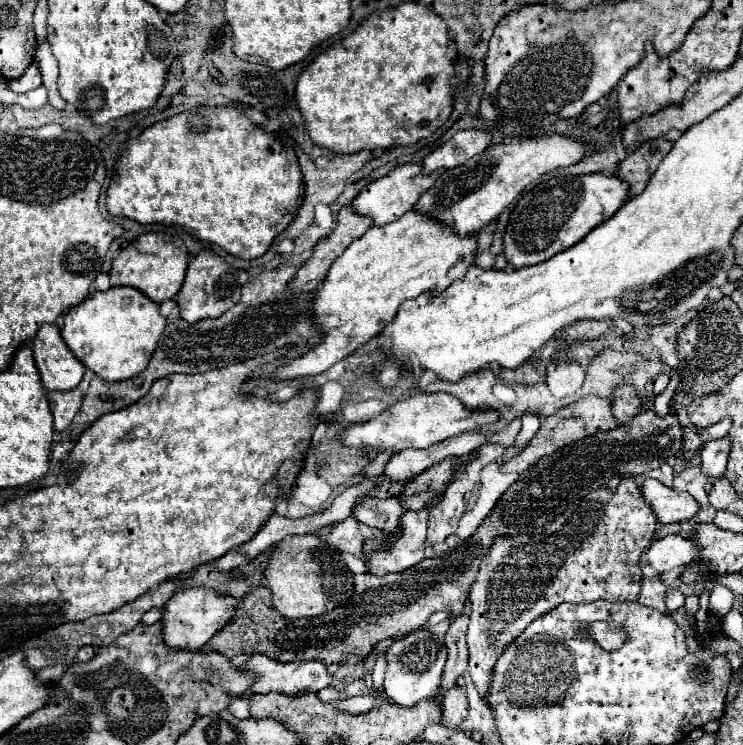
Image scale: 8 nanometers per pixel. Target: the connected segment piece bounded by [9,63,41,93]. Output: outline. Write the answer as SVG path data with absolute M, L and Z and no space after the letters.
M35 63L19 79L9 81L9 89L13 93L27 93L27 91L31 91L31 89L35 89L39 85L41 85L41 73L39 73L39 69L37 69Z

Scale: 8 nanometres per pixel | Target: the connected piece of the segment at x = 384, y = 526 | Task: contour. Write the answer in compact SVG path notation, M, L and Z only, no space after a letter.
M401 497L391 499L367 499L357 509L353 509L353 517L357 517L361 523L383 531L385 535L393 537L399 533L399 519L405 513L405 501Z

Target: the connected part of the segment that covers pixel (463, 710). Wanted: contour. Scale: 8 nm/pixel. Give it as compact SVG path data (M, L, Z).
M455 685L453 689L449 689L443 697L443 725L447 727L459 727L459 723L467 717L467 693Z

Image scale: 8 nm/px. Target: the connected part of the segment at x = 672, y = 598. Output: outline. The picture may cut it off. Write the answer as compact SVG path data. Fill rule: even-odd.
M668 588L665 593L665 603L669 613L684 606L685 597L678 588Z

